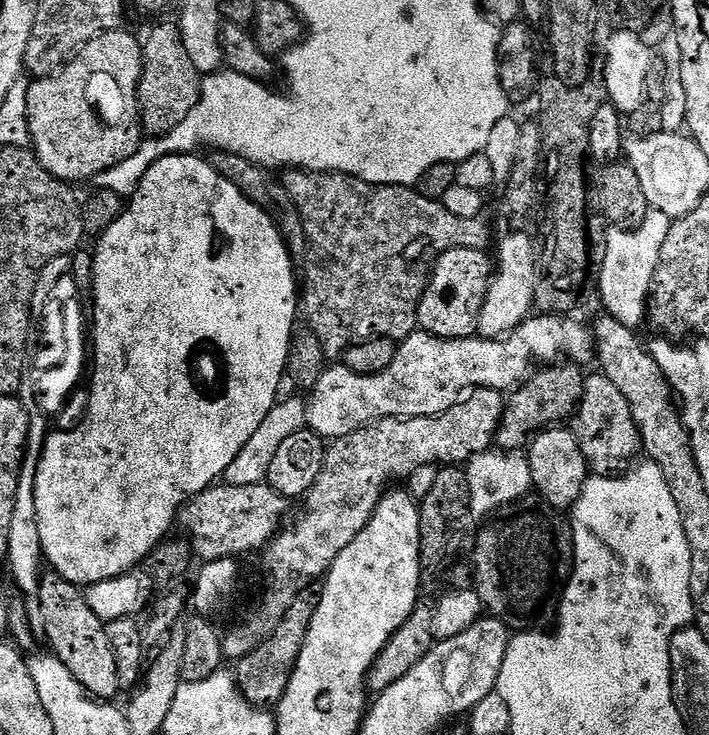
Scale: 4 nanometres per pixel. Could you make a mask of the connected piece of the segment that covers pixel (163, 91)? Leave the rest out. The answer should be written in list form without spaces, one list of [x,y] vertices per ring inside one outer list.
[[[175,23],[156,28],[142,44],[144,67],[140,74],[138,103],[145,129],[153,137],[159,138],[174,130],[200,101],[202,74],[194,66],[186,50],[180,29]]]

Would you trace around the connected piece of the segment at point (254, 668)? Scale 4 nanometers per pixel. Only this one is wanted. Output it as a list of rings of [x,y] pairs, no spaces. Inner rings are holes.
[[[301,598],[297,600],[292,605],[292,609],[285,614],[284,621],[276,628],[275,634],[239,661],[238,683],[245,698],[255,708],[275,709],[286,694],[286,686],[290,686],[290,678],[294,674],[298,654],[302,654],[302,646],[306,642],[306,634],[312,625],[316,606],[317,601],[315,599]]]

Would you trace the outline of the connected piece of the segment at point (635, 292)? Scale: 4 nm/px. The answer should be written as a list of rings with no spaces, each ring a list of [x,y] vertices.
[[[653,211],[636,231],[624,231],[617,227],[610,231],[608,245],[604,248],[604,265],[600,268],[600,300],[604,303],[603,311],[627,328],[636,330],[640,323],[645,323],[648,301],[672,221],[666,214]]]

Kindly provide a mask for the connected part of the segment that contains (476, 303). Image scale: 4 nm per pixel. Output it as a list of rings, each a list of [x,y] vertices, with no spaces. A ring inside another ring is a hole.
[[[479,247],[455,248],[446,254],[442,254],[436,261],[428,281],[428,289],[420,299],[420,314],[418,324],[423,331],[431,336],[438,336],[442,340],[462,340],[477,335],[480,322],[480,311],[484,305],[484,299],[488,296],[488,285],[494,279],[494,260],[484,252],[479,252]]]

